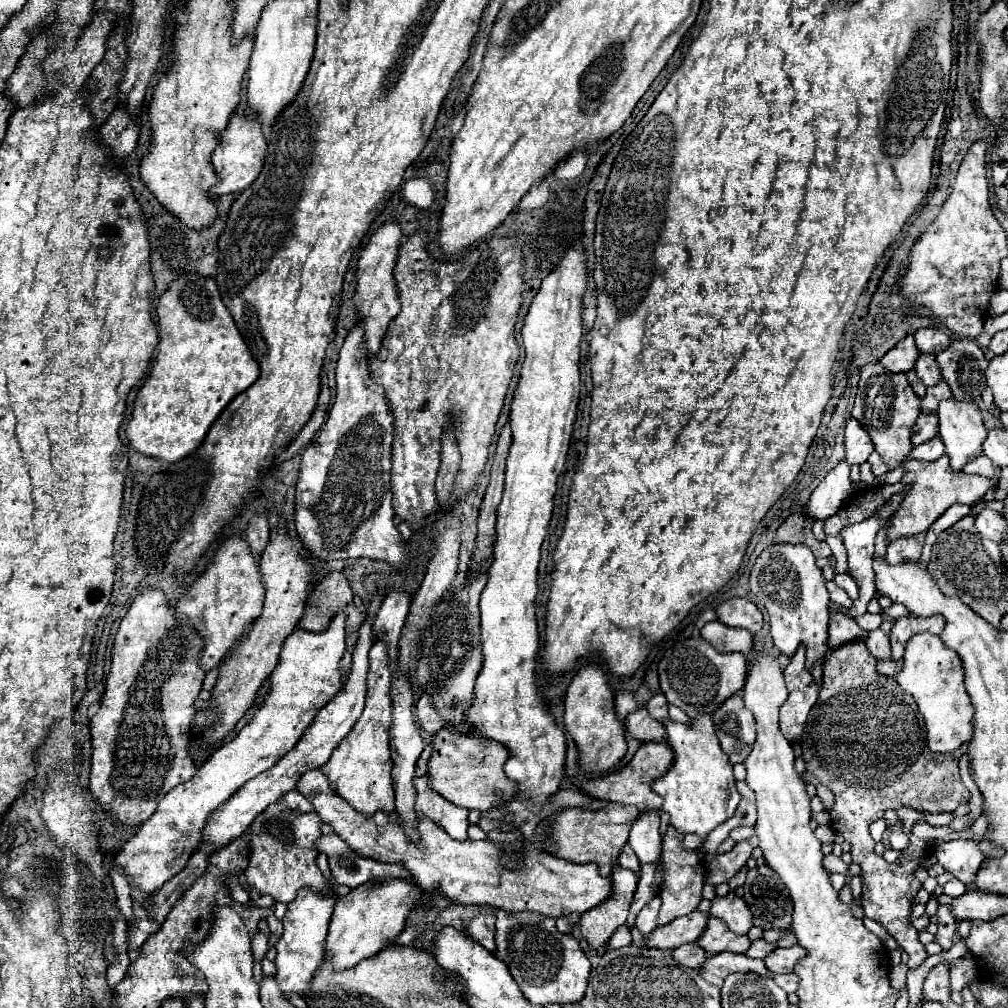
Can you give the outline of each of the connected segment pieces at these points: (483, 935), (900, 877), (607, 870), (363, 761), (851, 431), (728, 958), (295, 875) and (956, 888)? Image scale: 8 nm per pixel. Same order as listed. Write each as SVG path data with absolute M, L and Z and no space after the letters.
M491 913L477 915L477 917L469 923L467 931L469 931L469 937L471 937L475 943L479 943L479 945L483 945L487 951L495 953L495 917L493 917Z
M863 641L847 643L847 645L843 645L841 649L833 649L833 651L825 657L825 663L823 663L823 685L821 685L821 693L819 693L819 699L817 699L817 703L813 705L811 713L809 713L809 721L807 721L805 731L803 731L801 747L803 747L803 761L805 761L805 769L807 769L807 773L811 773L813 777L817 777L817 779L819 779L819 781L821 781L821 783L835 795L835 807L829 811L829 813L831 813L831 827L835 829L835 833L843 835L845 841L851 843L851 847L853 847L853 849L851 849L853 863L861 865L861 879L863 879L863 897L861 897L861 905L863 905L863 909L865 909L865 915L867 915L869 919L879 921L879 923L881 923L881 925L895 937L895 941L901 945L901 949L909 955L909 963L907 963L909 969L915 969L915 967L919 967L919 965L927 959L927 951L925 951L925 945L919 941L919 931L911 925L911 907L915 905L915 895L917 895L917 891L921 889L921 883L915 879L913 871L917 869L917 863L925 857L925 853L929 851L929 847L933 845L933 841L921 841L921 839L917 839L915 835L909 835L909 841L911 841L911 843L909 843L909 845L905 847L905 851L903 851L903 863L901 863L901 865L897 865L897 863L887 863L881 855L877 855L877 853L873 851L875 841L873 841L873 837L869 835L869 825L871 825L873 821L877 821L879 817L883 817L883 813L885 813L887 809L897 809L897 807L901 807L901 805L911 807L911 809L921 809L921 811L925 811L925 813L945 813L945 811L953 811L953 809L957 809L961 803L967 803L969 797L971 797L971 793L969 793L967 787L963 785L963 781L961 781L961 777L959 777L959 765L957 765L959 757L967 751L967 745L963 745L961 749L957 749L957 751L953 751L953 753L935 755L933 761L927 761L927 753L921 753L921 745L923 745L923 743L921 743L921 737L925 737L925 733L921 735L921 715L919 715L919 711L917 711L917 705L915 705L913 697L911 697L907 691L903 691L895 679L883 677L883 683L877 681L877 679L879 679L879 673L877 673L877 669L875 669L875 665L877 665L877 661L875 661L875 657L871 657L871 653L867 651L867 647L865 647Z
M609 803L605 809L591 811L591 809L567 809L557 815L555 823L549 829L551 839L545 841L547 851L571 861L571 863L597 863L599 873L603 877L611 875L611 869L617 865L621 849L627 845L631 825L641 815L639 809L627 807L621 803Z
M375 641L369 651L369 673L367 673L367 701L363 715L357 719L349 735L337 745L329 761L321 767L329 779L331 789L339 793L355 811L373 817L373 813L393 813L395 793L391 783L391 751L389 751L389 723L391 723L391 671L387 665L387 645Z
M849 419L845 427L845 451L847 451L845 459L849 465L855 465L855 463L861 465L873 453L873 443L867 431L855 419Z
M719 953L709 955L703 963L701 975L707 983L721 987L725 977L731 973L757 973L761 977L773 977L771 971L767 971L765 963L761 959L751 959L743 953Z
M273 803L261 813L249 833L251 833L251 853L249 867L245 871L249 887L257 889L261 895L271 895L275 901L291 903L301 887L309 887L317 893L333 893L335 887L321 875L315 859L315 841L321 837L321 819L317 813L291 813Z
M956 878L947 882L943 886L944 894L949 895L954 898L962 895L963 893L965 893L965 891L968 891L969 889L971 890L975 889L975 885L974 885L974 888L973 888L973 885L971 885L970 887L967 887Z

